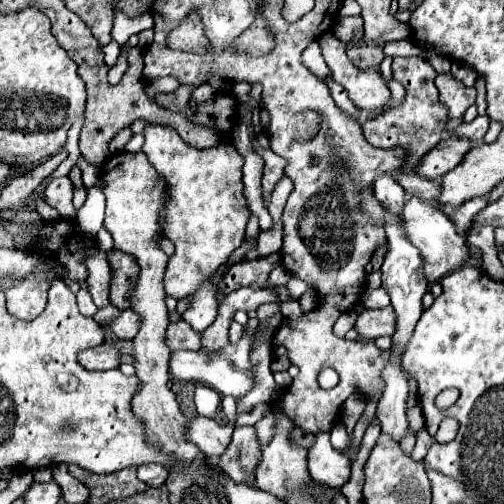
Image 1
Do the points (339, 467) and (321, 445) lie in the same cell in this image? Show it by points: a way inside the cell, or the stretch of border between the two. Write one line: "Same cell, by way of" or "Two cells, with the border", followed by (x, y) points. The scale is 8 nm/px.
Same cell, by way of (328, 456)

